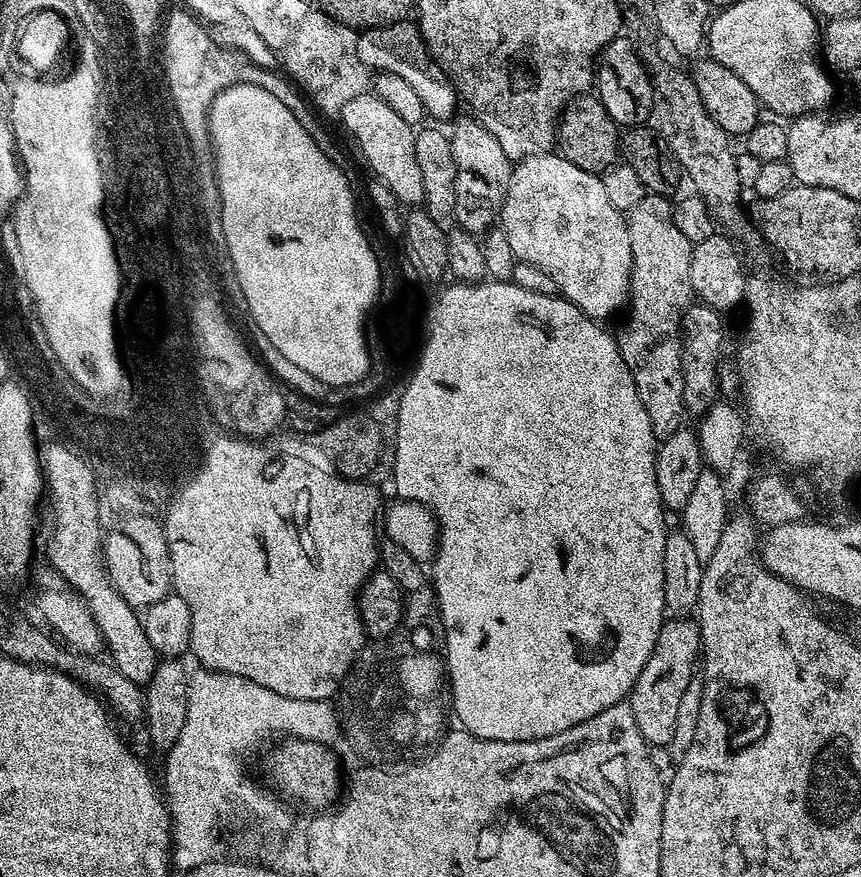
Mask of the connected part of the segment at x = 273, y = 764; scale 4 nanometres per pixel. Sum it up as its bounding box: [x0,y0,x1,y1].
[266,738,342,812]

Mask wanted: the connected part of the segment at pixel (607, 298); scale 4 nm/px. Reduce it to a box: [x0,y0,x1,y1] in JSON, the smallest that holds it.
[498,151,632,322]

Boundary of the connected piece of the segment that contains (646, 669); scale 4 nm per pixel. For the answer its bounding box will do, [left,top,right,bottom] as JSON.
[630,618,702,746]

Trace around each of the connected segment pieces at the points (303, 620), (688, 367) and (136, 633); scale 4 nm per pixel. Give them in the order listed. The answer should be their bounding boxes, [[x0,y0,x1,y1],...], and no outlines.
[[163,441,382,700],[680,302,725,418],[42,442,158,686]]

